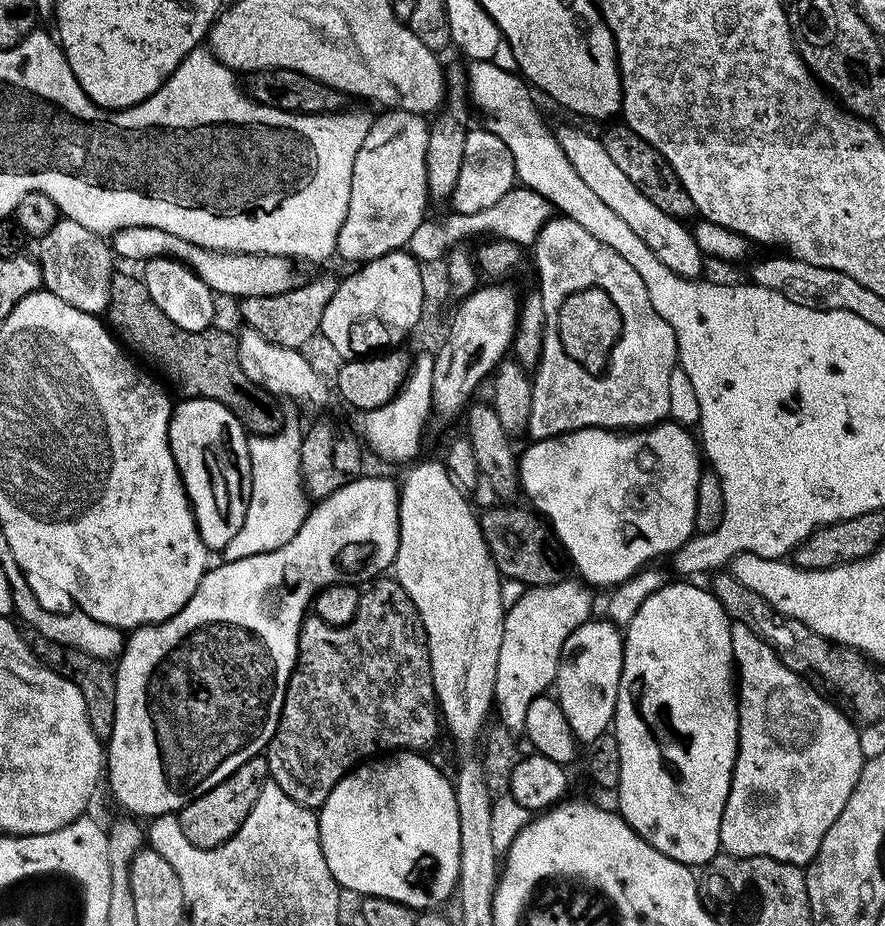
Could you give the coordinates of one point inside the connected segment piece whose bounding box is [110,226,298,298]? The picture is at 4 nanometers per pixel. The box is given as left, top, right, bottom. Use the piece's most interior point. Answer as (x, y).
(240, 274)

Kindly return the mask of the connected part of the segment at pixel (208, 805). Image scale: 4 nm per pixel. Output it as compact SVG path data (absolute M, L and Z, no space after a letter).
M261 754L250 758L250 762L242 762L230 778L218 782L206 794L194 798L187 806L180 809L178 819L182 826L182 834L194 842L199 848L217 848L226 843L229 838L246 822L246 814L254 810L254 802L258 802L258 794L262 786L269 783L268 758Z

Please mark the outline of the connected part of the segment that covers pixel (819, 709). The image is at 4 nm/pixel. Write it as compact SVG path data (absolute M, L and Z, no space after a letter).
M733 623L730 642L732 643L732 658L738 673L740 725L738 726L738 746L736 747L736 761L730 782L730 794L726 798L726 810L722 810L721 849L730 856L765 856L787 864L806 866L818 854L824 835L830 830L830 826L834 826L838 814L842 814L842 810L864 770L866 757L860 745L860 728L853 723L849 713L843 707L837 706L835 703L832 705L827 700L827 698L829 699L827 695L821 694L805 677L798 675L790 666L784 664L780 660L779 652L767 640L763 640L758 633L750 630L750 626Z

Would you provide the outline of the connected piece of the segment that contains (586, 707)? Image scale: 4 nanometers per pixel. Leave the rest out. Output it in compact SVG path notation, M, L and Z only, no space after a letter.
M591 618L566 638L560 655L560 669L556 672L554 688L562 711L570 722L570 730L574 730L577 741L586 746L594 742L598 734L609 731L616 719L618 682L624 669L621 629L607 618Z

